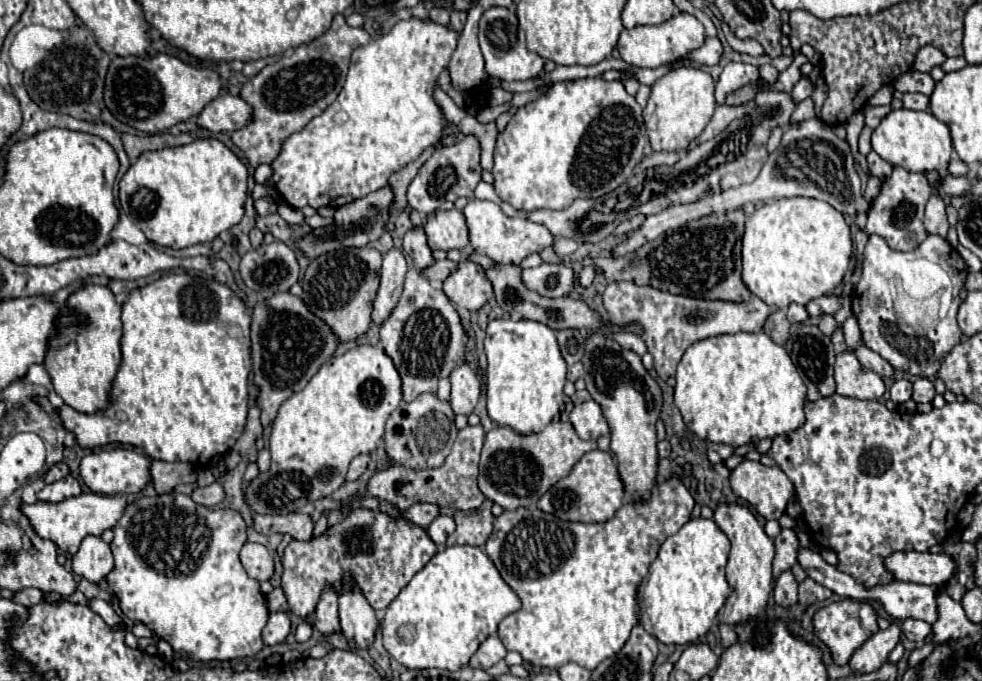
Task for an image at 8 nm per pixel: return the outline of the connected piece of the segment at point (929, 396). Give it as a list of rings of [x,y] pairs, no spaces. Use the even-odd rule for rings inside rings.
[[[915,378],[913,382],[913,400],[915,402],[931,402],[935,396],[935,386],[927,378]]]

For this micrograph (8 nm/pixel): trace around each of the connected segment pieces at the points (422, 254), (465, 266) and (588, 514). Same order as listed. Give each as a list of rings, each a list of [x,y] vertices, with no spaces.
[[[413,228],[405,234],[403,238],[403,250],[413,258],[415,262],[415,268],[419,272],[423,272],[425,268],[429,268],[431,264],[435,264],[435,258],[433,258],[433,252],[427,244],[427,236],[423,230],[419,228]]]
[[[461,260],[459,268],[443,282],[443,292],[453,304],[477,312],[493,298],[493,284],[479,264]]]
[[[591,450],[579,458],[569,476],[561,478],[547,494],[539,498],[537,508],[569,522],[607,522],[621,508],[623,498],[625,484],[619,476],[615,458],[609,452]]]

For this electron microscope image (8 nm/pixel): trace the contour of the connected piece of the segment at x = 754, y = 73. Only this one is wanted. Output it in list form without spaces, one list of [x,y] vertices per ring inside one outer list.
[[[729,62],[717,80],[717,90],[715,90],[717,104],[723,104],[731,92],[737,92],[739,88],[743,88],[753,80],[759,80],[759,70],[755,66],[745,62]]]

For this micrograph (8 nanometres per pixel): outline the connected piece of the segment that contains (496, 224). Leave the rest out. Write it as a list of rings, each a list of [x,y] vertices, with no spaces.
[[[469,200],[469,204],[463,208],[463,214],[467,218],[469,228],[469,242],[475,252],[489,256],[497,264],[521,264],[523,258],[527,258],[533,252],[541,252],[545,246],[553,244],[553,236],[547,232],[545,226],[527,222],[523,216],[509,218],[503,214],[501,206],[489,200]]]

